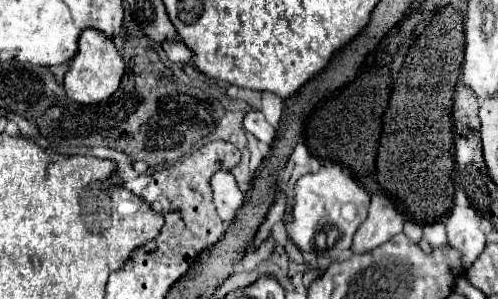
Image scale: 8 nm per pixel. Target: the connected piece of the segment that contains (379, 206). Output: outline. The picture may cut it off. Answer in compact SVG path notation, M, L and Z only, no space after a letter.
M372 194L368 218L360 224L360 228L354 234L352 252L356 254L370 252L400 232L402 232L402 214L396 210L394 202L384 194Z

